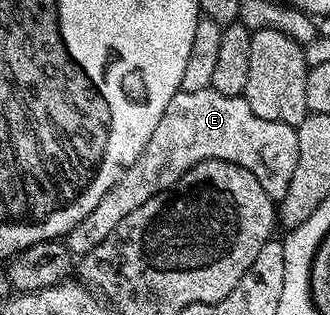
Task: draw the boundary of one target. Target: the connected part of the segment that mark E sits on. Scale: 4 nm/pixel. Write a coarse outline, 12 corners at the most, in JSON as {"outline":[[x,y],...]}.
{"outline":[[181,90],[146,148],[66,235],[72,256],[191,166],[246,168],[273,200],[298,165],[296,127],[243,96]]}

